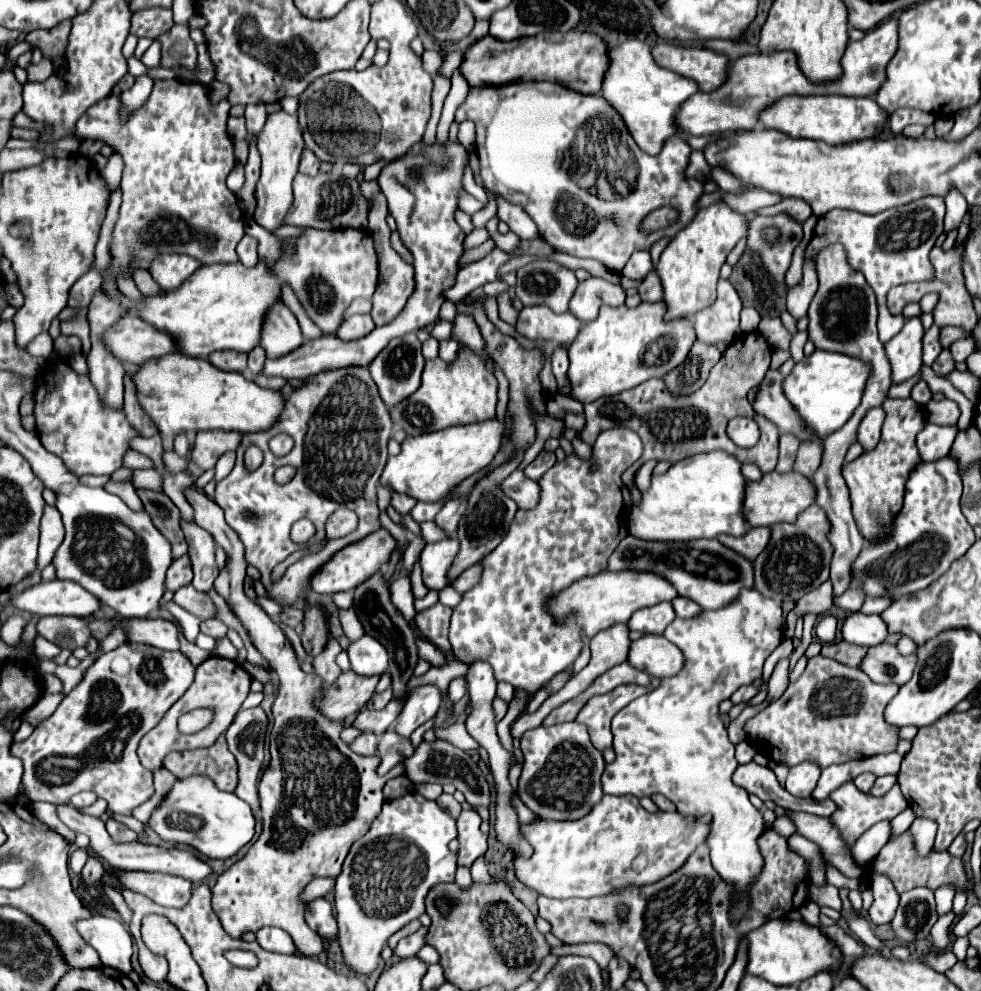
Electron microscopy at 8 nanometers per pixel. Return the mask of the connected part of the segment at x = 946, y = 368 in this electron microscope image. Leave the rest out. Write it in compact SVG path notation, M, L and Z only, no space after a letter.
M943 350L943 352L937 356L937 360L933 362L931 368L933 368L935 374L939 374L939 376L945 376L945 374L949 374L951 370L955 370L955 362L953 362L953 358L951 358L951 352L949 352L949 350Z

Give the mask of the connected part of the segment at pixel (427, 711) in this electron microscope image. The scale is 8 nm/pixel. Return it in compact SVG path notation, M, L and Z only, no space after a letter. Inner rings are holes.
M435 686L413 688L407 704L403 706L403 712L393 722L393 730L399 736L409 738L415 728L419 728L437 714L439 706L441 706L441 694Z

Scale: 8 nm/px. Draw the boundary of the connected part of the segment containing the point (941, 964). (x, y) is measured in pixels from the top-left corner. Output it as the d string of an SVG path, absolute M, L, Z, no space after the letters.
M947 950L947 952L925 952L923 954L923 962L933 966L933 970L945 972L945 970L949 970L958 961L955 954L951 950Z

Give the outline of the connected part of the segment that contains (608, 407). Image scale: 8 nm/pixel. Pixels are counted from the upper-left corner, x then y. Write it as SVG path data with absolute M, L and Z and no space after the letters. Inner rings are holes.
M759 332L743 334L723 352L721 360L711 370L709 380L697 392L693 392L693 396L675 398L667 392L663 380L647 380L637 388L623 390L615 396L609 396L609 404L583 404L585 426L579 436L583 442L593 444L599 432L607 428L623 426L637 432L643 440L641 464L651 458L679 462L699 452L723 450L735 456L743 464L751 462L751 464L757 464L761 472L771 472L775 470L775 464L777 464L779 428L771 420L765 420L765 416L757 416L747 400L749 390L755 388L763 380L765 372L769 370L769 362L771 362L771 348L765 342L765 338ZM735 416L755 418L761 430L761 438L757 446L745 450L745 448L737 448L729 440L729 436L725 434L725 426Z

